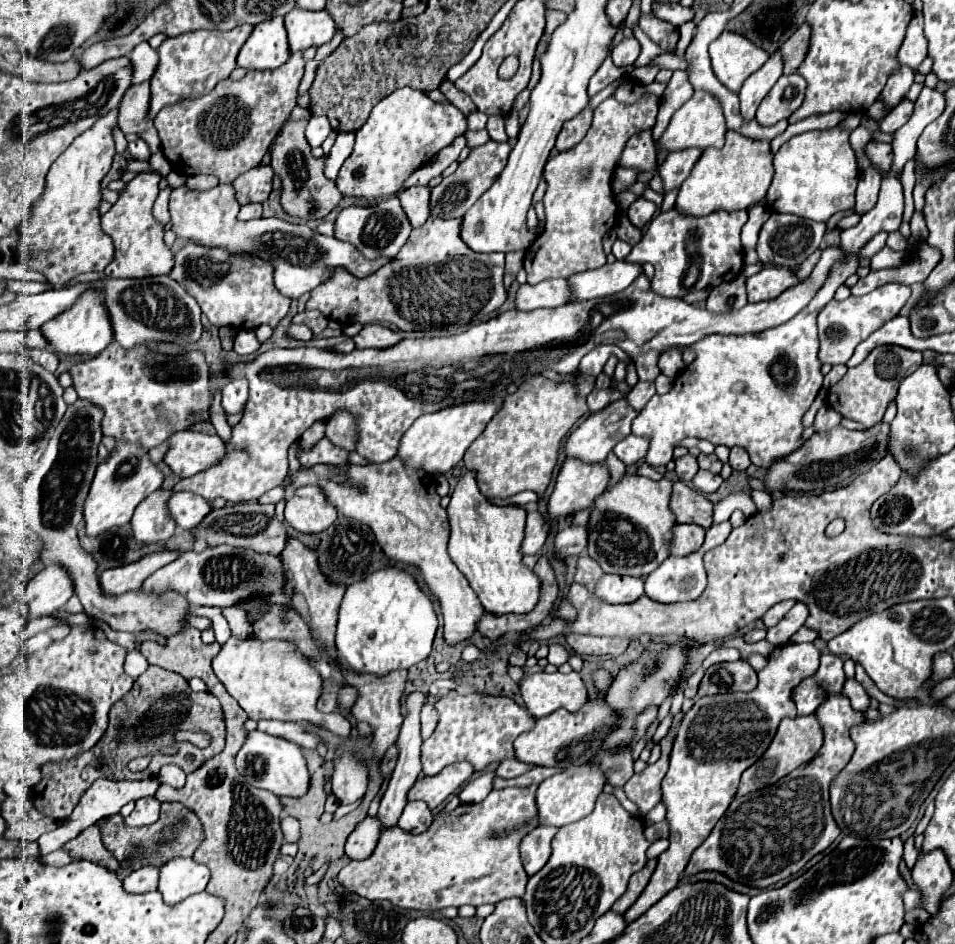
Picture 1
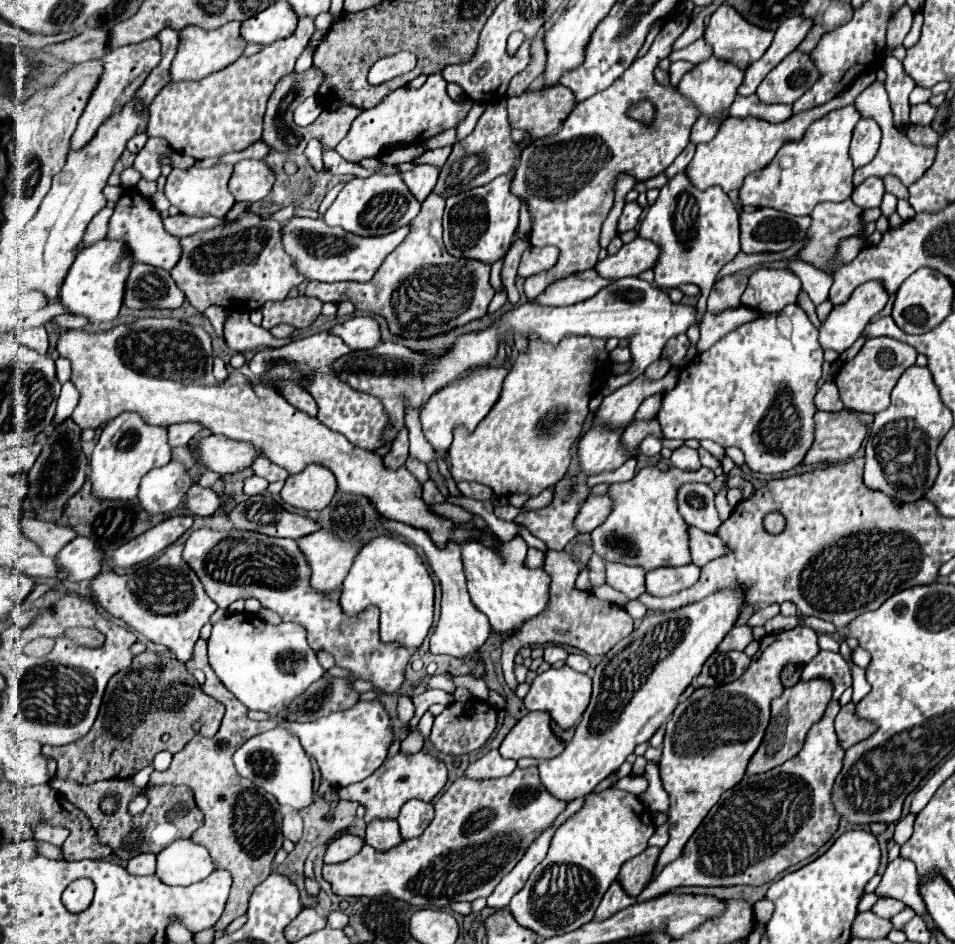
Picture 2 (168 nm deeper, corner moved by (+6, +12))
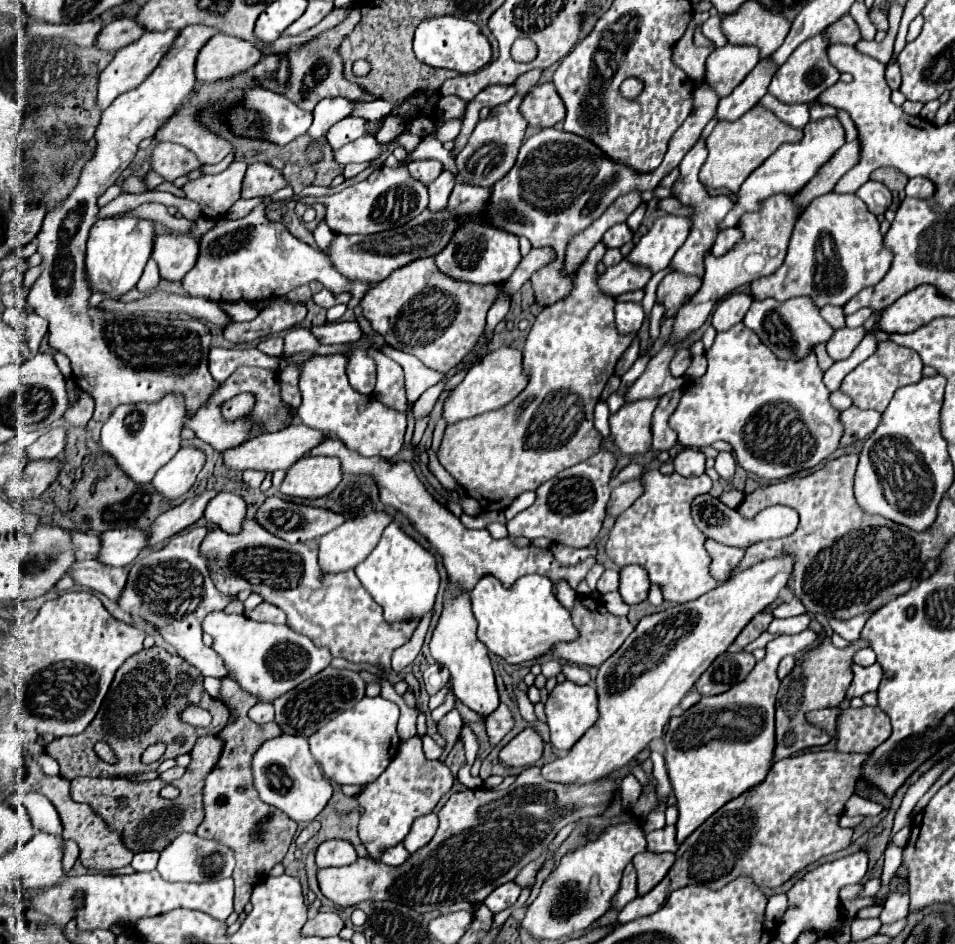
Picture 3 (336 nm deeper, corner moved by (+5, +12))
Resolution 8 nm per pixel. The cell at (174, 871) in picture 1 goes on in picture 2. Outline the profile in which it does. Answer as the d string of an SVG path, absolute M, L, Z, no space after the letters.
M175 840L157 854L157 876L169 886L189 886L215 870L209 850L191 840Z

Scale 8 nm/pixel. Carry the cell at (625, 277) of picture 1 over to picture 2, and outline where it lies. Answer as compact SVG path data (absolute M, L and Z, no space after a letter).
M635 238L625 244L617 254L597 262L595 272L607 280L619 280L625 276L639 276L643 270L653 268L659 256L659 248L643 238Z

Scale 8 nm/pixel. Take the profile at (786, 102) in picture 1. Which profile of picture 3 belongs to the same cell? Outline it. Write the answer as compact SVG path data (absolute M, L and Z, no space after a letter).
M824 32L818 36L812 36L804 44L800 44L792 52L792 56L778 68L778 72L774 74L774 78L770 82L768 92L784 104L800 104L800 102L812 104L826 88L830 88L832 84L838 82L838 70L828 60L828 46L830 46L830 40L828 40L828 36L824 36Z

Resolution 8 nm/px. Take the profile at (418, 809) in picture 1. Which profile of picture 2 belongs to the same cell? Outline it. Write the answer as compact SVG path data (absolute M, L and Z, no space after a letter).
M407 800L407 804L403 804L397 816L397 822L401 826L401 836L405 840L419 836L427 828L431 818L433 818L433 804L421 800Z

